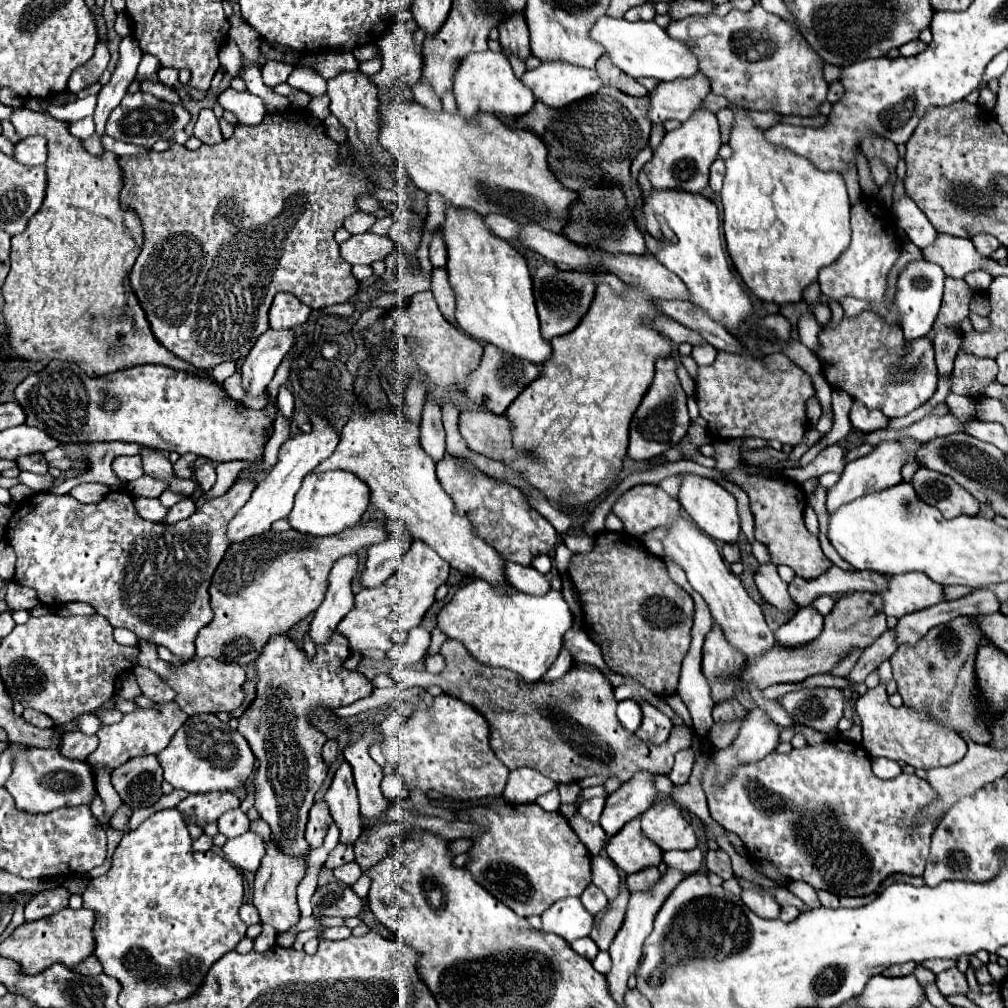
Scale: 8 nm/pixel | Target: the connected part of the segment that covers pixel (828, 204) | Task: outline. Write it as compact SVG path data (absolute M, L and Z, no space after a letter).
M729 103L727 107L735 113L735 127L729 139L733 155L725 161L727 173L721 191L727 253L745 285L761 301L777 305L797 303L803 299L805 287L817 281L819 269L831 265L849 245L851 203L847 197L845 181L835 171L817 171L807 159L801 159L791 151L771 147L771 143L765 141L763 131L759 131L749 121L743 107L737 107L733 103Z

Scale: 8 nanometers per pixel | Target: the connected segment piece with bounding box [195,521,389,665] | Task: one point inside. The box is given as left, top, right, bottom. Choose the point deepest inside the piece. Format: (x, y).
(265, 585)

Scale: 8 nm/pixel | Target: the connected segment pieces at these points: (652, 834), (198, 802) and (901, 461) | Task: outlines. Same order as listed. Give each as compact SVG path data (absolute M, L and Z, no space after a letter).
M657 801L649 811L645 811L641 815L641 831L647 839L651 839L653 843L659 845L671 845L669 849L665 851L671 851L671 849L693 849L697 845L697 839L695 839L695 833L689 825L689 821L681 815L681 809L673 803L665 803L665 801Z
M209 791L209 793L193 793L187 799L183 799L177 809L185 813L189 821L195 821L197 825L205 825L211 821L217 821L225 811L239 805L239 799L229 791Z
M885 441L881 445L875 447L873 453L859 457L855 461L849 461L845 465L845 471L841 473L841 479L827 491L827 513L837 511L841 505L851 503L867 493L875 493L875 491L883 491L887 487L893 487L897 483L901 483L901 467L905 465L907 457L905 457L905 449L901 447L899 441Z

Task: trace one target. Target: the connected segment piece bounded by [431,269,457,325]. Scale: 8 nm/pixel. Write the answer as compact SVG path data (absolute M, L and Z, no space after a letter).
M433 269L433 279L431 279L431 291L437 299L437 305L443 313L443 317L457 325L455 321L455 295L453 295L453 289L449 287L449 281L447 281L447 271L445 269Z

